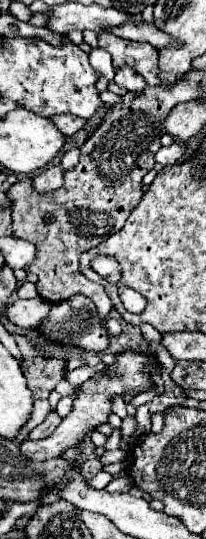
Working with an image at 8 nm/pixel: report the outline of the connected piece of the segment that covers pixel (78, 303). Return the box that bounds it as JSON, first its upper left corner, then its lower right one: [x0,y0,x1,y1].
[38,296,108,352]

